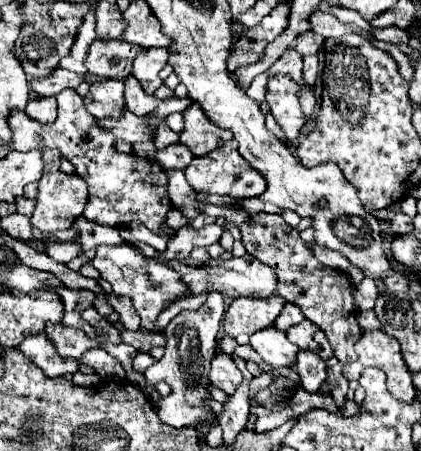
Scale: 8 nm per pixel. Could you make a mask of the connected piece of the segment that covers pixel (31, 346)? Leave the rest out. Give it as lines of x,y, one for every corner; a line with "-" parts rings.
46,333
26,337
26,341
18,349
50,378
60,377
66,373
74,374
78,371
79,364
86,364
86,353
78,360
60,357

